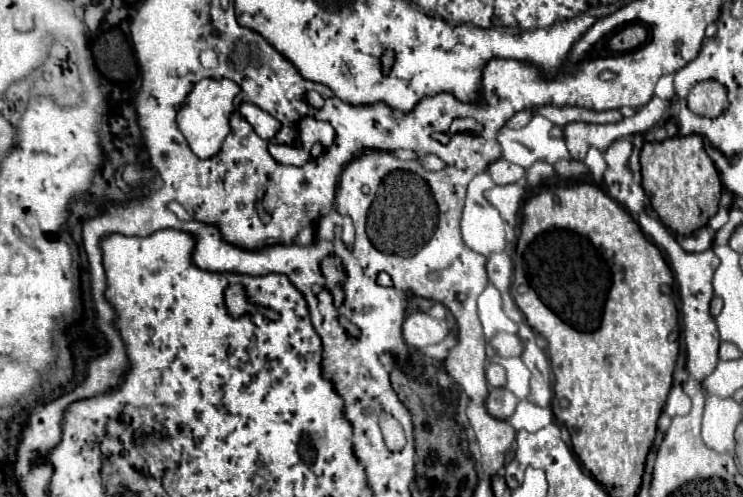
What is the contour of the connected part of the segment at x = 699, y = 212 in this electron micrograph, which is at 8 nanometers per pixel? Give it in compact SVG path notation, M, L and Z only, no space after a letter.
M700 135L672 137L664 143L646 143L640 153L642 187L650 197L650 205L658 213L660 221L676 235L690 235L702 229L710 217L718 211L722 195L722 181L706 155Z

